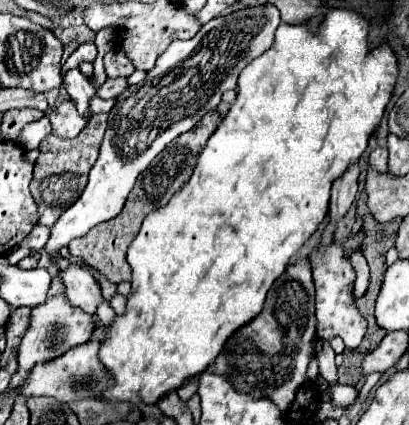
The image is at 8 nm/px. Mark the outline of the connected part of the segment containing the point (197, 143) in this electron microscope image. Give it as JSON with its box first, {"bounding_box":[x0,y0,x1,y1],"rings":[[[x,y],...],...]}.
{"bounding_box":[68,111,220,283],"rings":[[[210,111],[208,115],[202,117],[202,121],[200,121],[192,131],[188,131],[188,133],[180,135],[178,139],[174,139],[174,141],[148,165],[148,169],[140,173],[140,177],[136,179],[136,185],[134,185],[132,193],[128,195],[128,199],[126,199],[126,203],[124,203],[122,213],[120,213],[116,219],[110,219],[110,221],[106,221],[106,223],[96,225],[96,227],[94,227],[92,231],[88,231],[84,237],[74,239],[74,241],[68,245],[70,253],[84,257],[84,259],[86,259],[96,271],[100,271],[110,283],[130,281],[132,271],[130,271],[130,265],[128,265],[128,261],[126,261],[126,249],[128,249],[128,245],[130,245],[130,243],[134,241],[134,237],[138,235],[144,217],[146,217],[150,211],[166,205],[168,199],[186,185],[186,181],[188,181],[190,175],[192,175],[192,167],[196,165],[196,161],[198,161],[198,157],[200,157],[200,151],[204,149],[208,137],[216,131],[218,123],[220,123],[220,115],[218,115],[216,111]]]}

